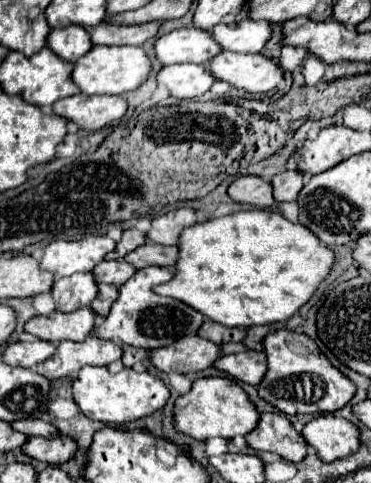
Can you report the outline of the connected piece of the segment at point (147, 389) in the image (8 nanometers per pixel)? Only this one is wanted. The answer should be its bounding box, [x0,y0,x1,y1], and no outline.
[72,367,170,425]

